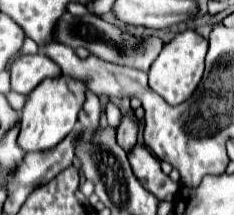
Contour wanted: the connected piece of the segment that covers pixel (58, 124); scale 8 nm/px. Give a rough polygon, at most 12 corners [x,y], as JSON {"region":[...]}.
{"region":[[71,76],[27,96],[17,144],[55,148],[75,130],[85,90]]}

